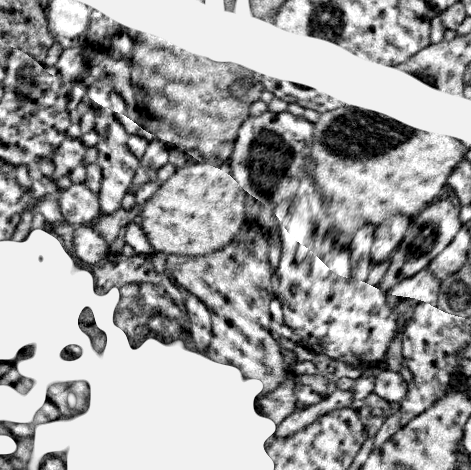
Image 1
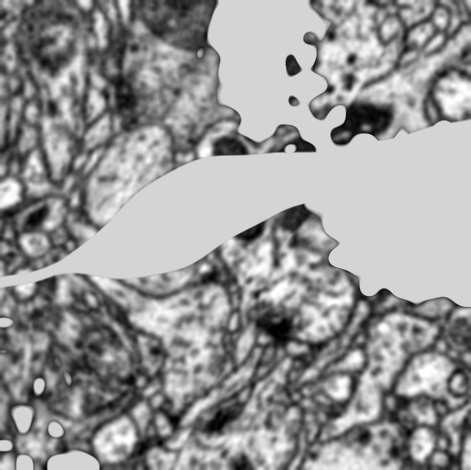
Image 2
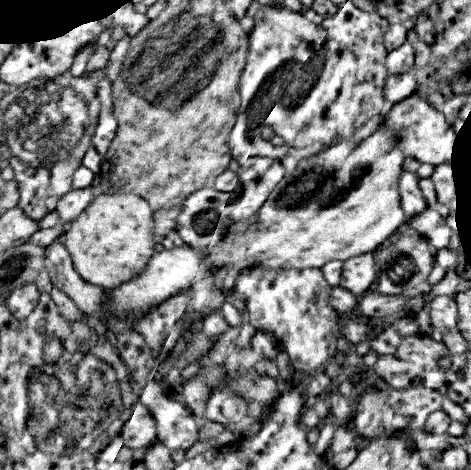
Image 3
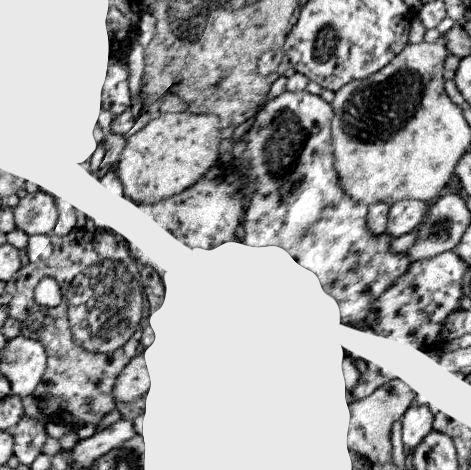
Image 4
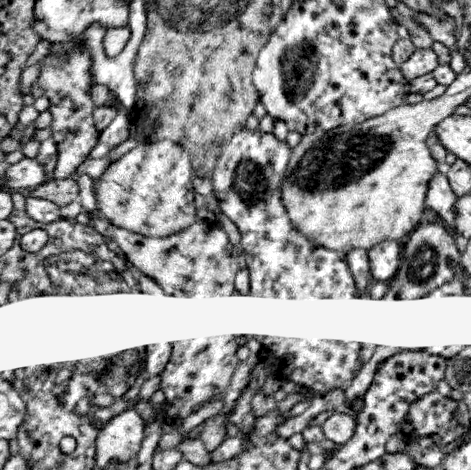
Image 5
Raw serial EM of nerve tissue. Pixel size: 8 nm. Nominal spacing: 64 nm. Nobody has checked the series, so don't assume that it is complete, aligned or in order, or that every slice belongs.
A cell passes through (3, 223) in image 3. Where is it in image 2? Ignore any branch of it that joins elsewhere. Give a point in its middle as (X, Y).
(38, 185)

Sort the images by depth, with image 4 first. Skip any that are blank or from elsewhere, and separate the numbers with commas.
4, 1, 5, 2, 3

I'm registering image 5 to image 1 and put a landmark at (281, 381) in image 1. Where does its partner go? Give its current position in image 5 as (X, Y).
(226, 403)

